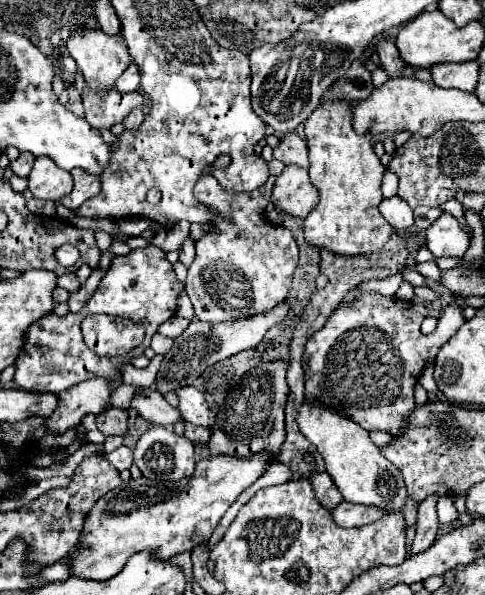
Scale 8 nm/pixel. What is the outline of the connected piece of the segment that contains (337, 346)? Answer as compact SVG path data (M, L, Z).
M362 294L358 302L336 308L324 328L312 334L304 348L302 366L306 400L350 416L368 432L384 430L402 434L406 414L416 408L414 384L426 362L436 358L442 344L466 322L458 296L448 304L448 312L442 312L438 328L428 336L420 332L420 324L426 316L426 306L382 294Z

